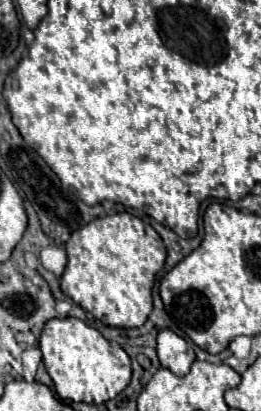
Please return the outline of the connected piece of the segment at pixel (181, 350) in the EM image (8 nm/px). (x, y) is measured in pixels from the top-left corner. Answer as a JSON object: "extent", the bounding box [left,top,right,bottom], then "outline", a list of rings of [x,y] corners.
{"extent":[157,330,195,376],"outline":[[[161,330],[157,334],[157,356],[161,366],[171,370],[175,376],[185,376],[195,362],[193,348],[171,330]]]}

